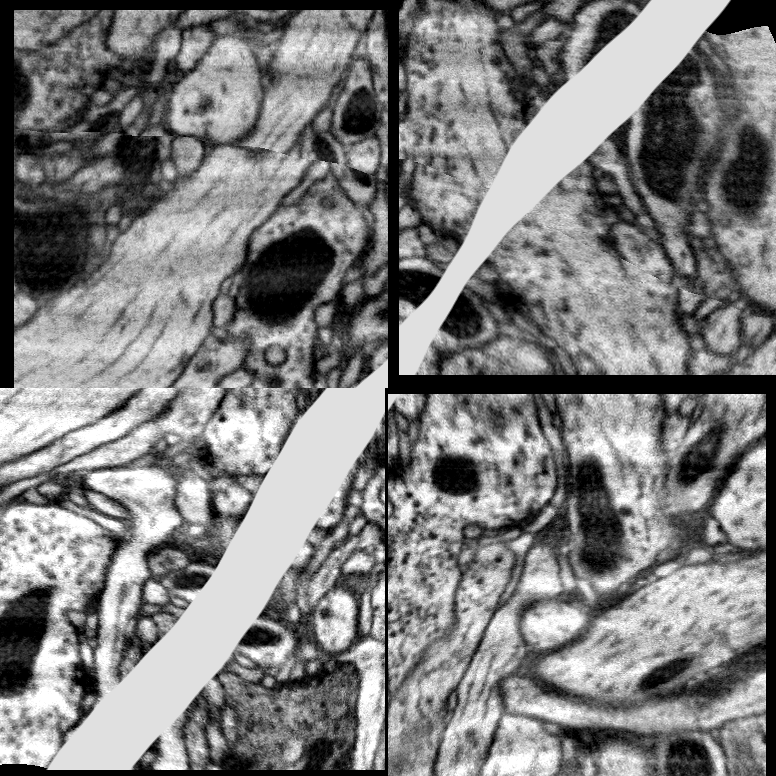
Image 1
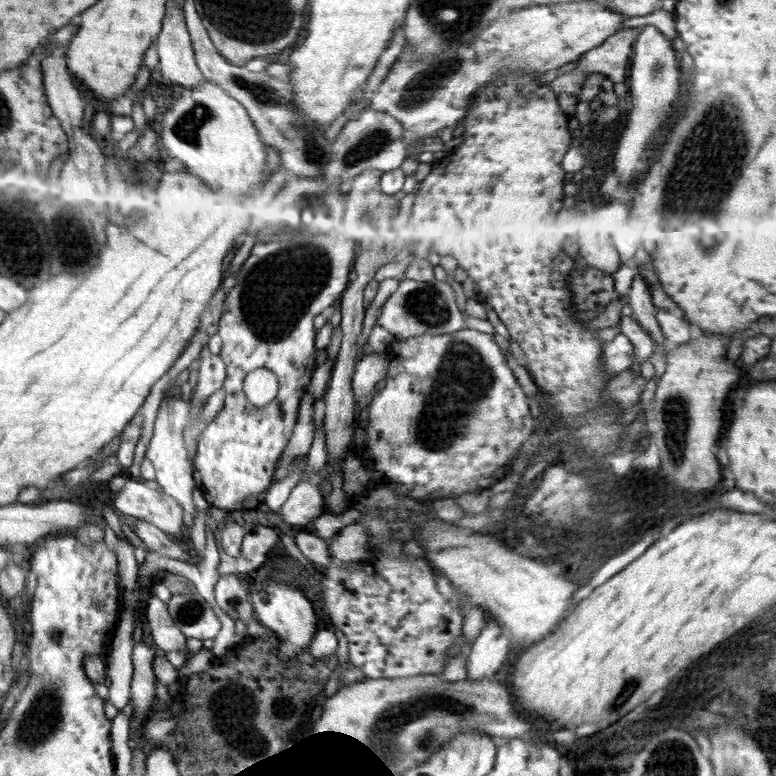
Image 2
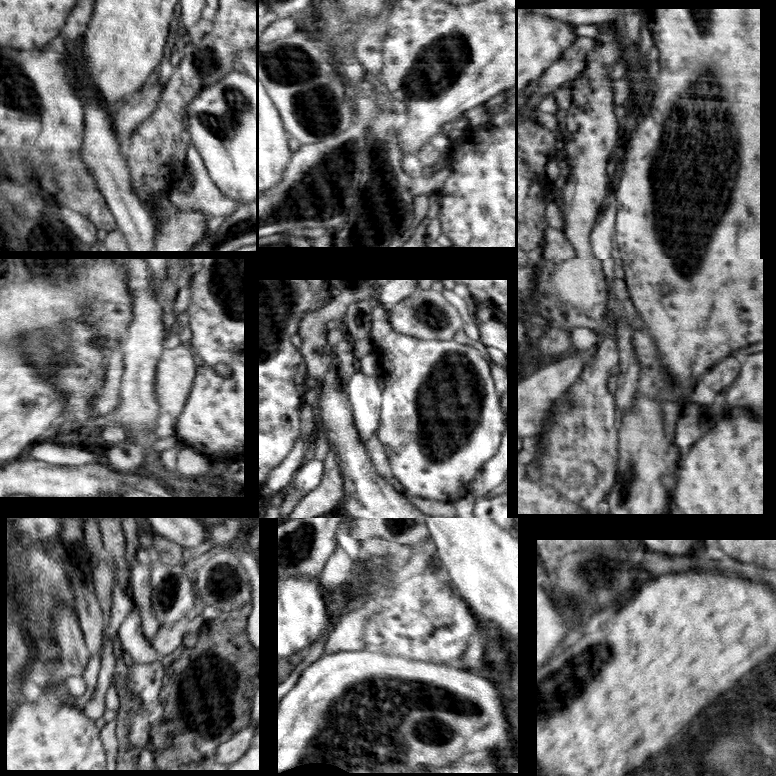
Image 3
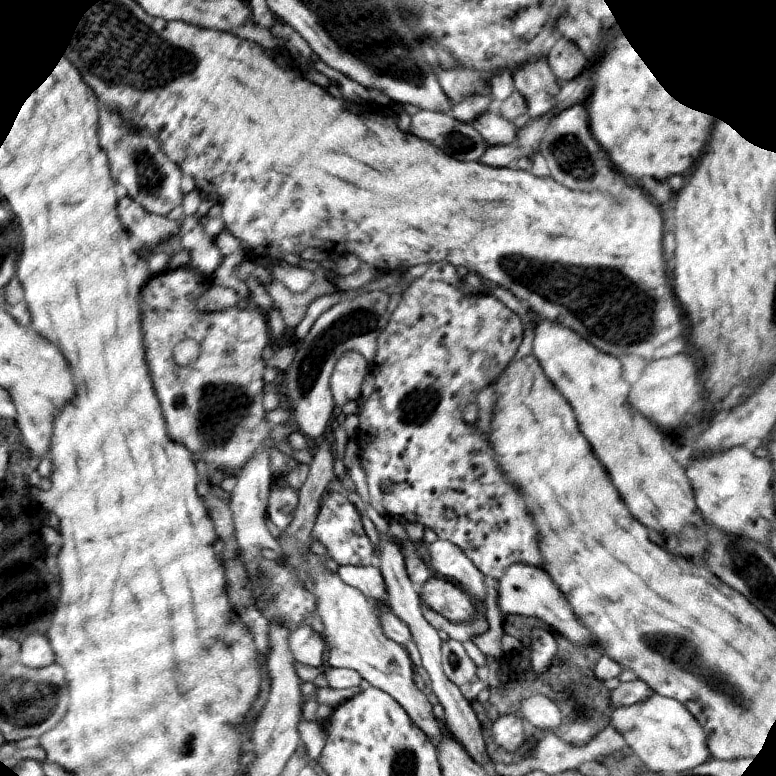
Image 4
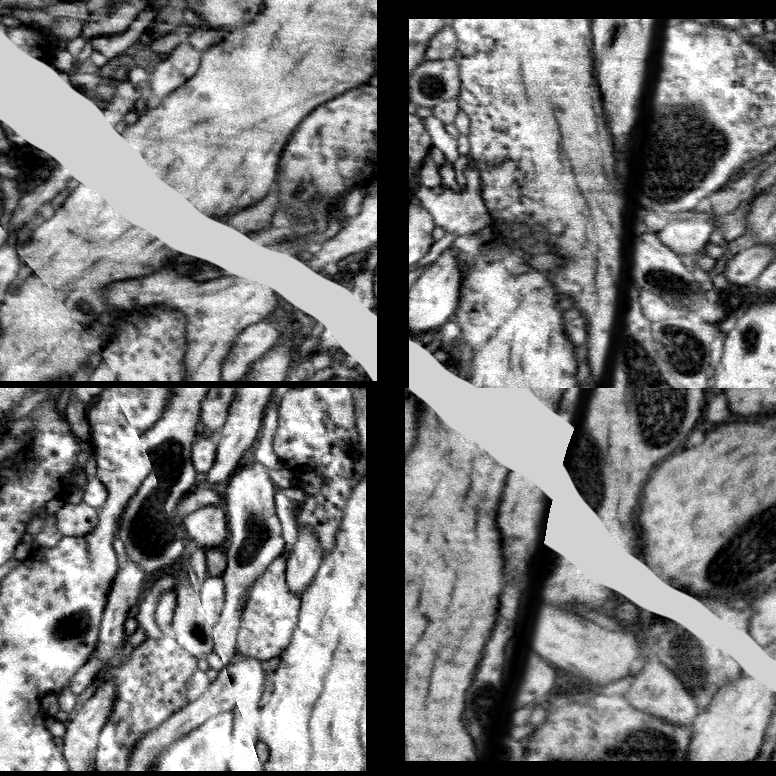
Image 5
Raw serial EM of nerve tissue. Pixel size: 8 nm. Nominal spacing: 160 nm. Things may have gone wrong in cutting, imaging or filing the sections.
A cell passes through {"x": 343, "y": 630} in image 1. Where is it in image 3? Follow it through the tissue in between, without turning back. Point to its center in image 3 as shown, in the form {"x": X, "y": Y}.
{"x": 293, "y": 621}

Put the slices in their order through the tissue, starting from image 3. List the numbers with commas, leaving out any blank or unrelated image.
3, 2, 1, 4, 5

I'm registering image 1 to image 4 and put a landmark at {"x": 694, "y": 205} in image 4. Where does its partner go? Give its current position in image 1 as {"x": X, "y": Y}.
{"x": 717, "y": 558}

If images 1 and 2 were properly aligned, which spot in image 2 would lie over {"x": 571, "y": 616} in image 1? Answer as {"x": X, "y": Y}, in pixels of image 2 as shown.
{"x": 568, "y": 598}

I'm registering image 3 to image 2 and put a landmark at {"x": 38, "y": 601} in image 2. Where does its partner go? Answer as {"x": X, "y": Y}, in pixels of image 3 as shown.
{"x": 20, "y": 584}

